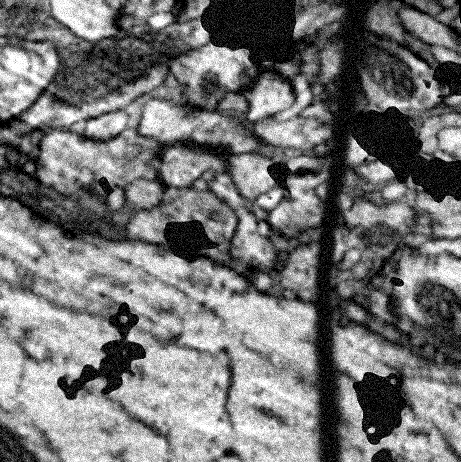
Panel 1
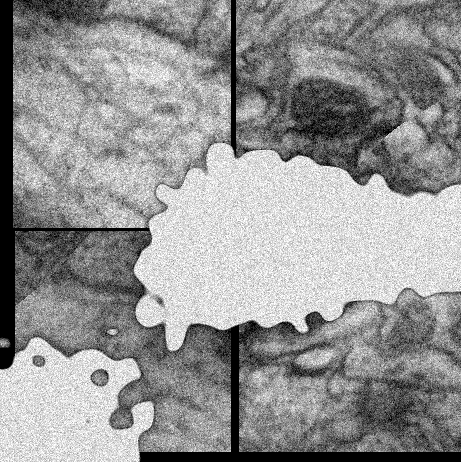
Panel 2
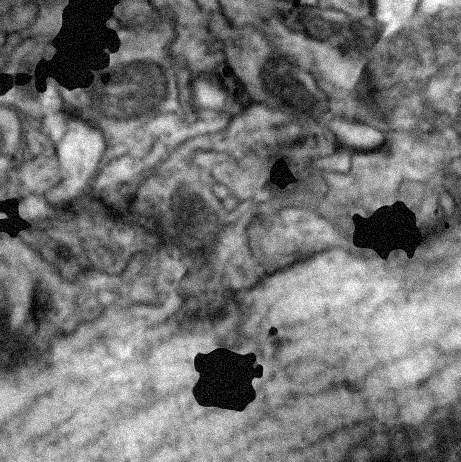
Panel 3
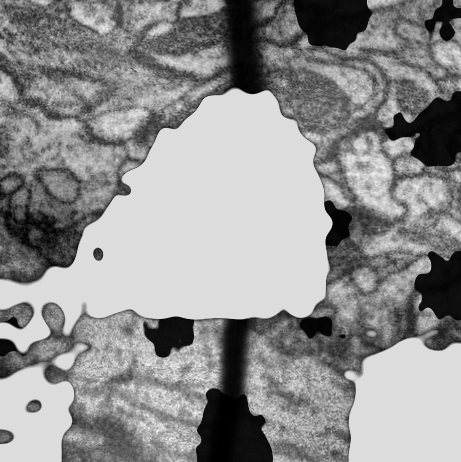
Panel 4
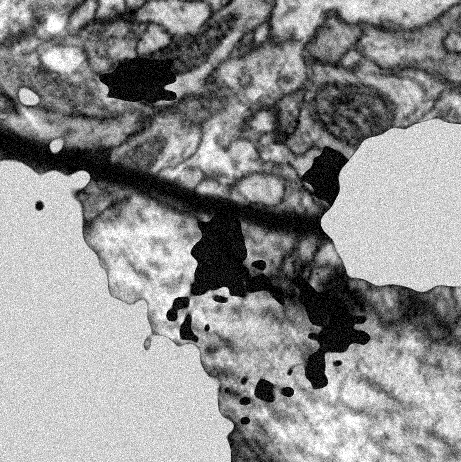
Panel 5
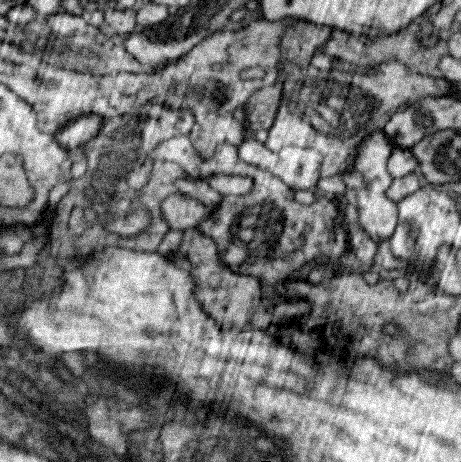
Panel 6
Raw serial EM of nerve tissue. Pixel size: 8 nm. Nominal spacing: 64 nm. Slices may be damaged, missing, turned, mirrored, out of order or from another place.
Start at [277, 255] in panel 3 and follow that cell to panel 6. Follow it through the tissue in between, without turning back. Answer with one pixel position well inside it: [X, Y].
[128, 227]

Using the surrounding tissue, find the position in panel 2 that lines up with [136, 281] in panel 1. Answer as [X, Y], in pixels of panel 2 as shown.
[111, 58]

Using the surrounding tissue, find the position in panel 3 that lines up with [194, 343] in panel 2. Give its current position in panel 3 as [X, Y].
[71, 356]

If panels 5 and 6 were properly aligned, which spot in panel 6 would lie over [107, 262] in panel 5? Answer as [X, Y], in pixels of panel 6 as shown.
[71, 311]

